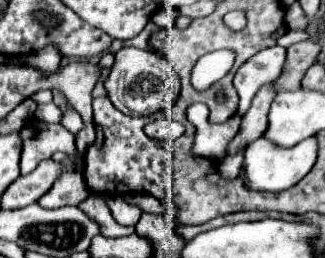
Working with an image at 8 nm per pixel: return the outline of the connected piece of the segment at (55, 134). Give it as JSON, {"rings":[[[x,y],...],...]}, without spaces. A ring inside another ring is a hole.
{"rings":[[[29,120],[23,126],[23,152],[21,152],[21,174],[29,174],[41,160],[51,158],[55,152],[71,156],[75,152],[75,138],[61,124],[45,124]]]}

